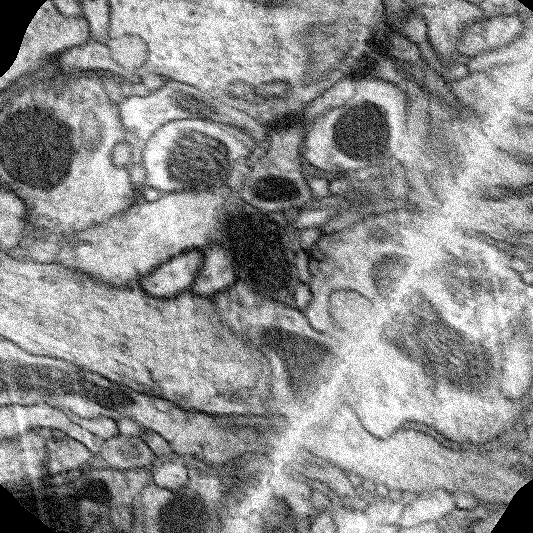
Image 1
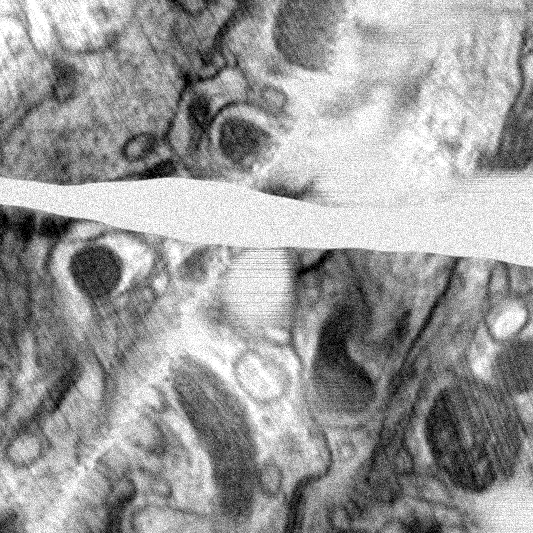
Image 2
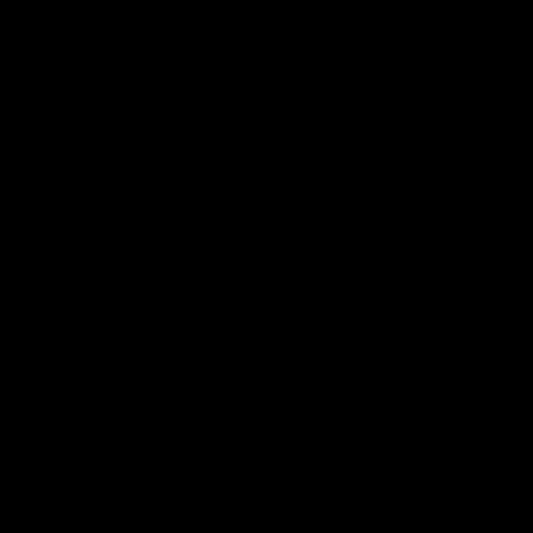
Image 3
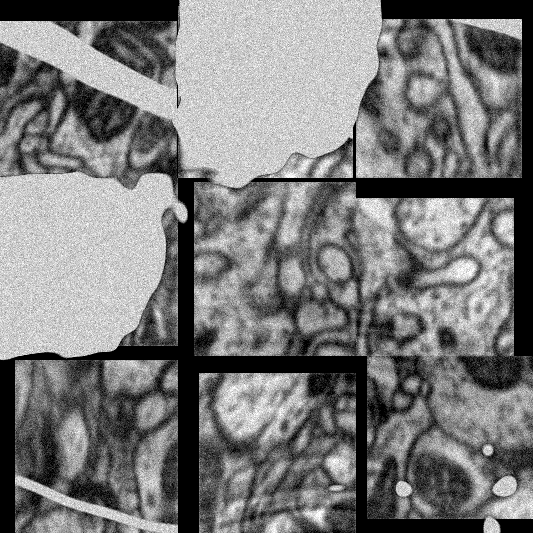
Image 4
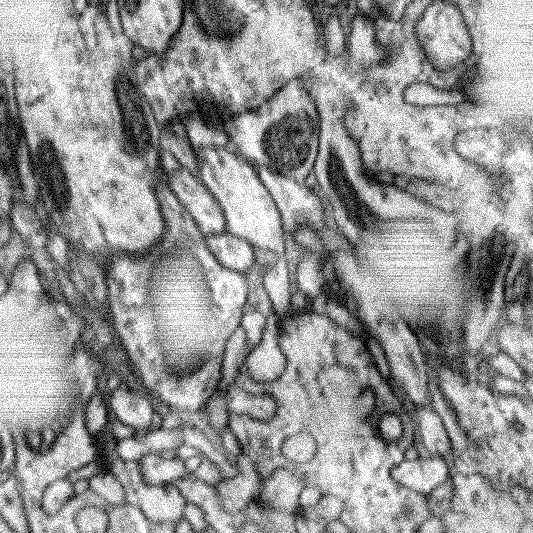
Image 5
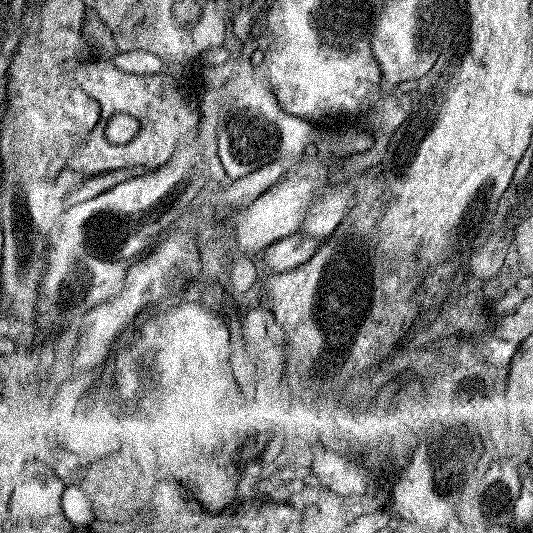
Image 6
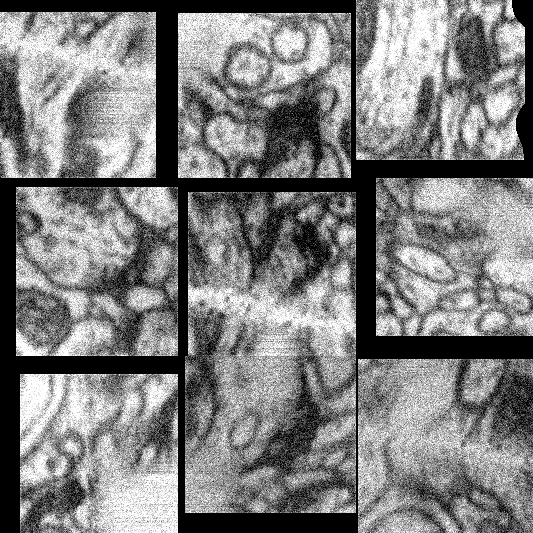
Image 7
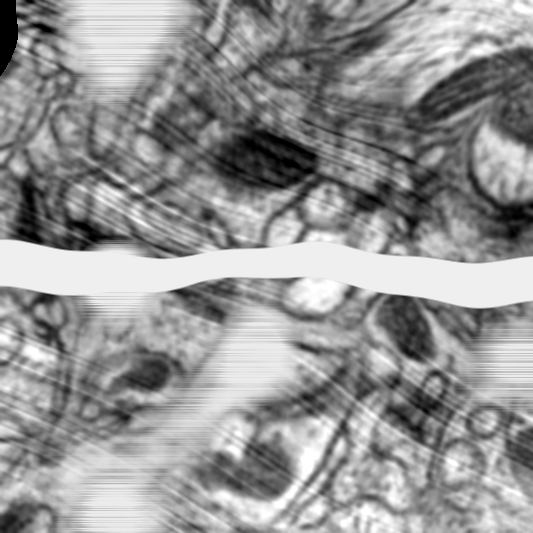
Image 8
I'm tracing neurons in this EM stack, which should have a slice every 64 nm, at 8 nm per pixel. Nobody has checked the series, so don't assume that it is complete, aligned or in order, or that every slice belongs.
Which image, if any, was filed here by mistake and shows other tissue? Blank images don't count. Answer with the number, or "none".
none

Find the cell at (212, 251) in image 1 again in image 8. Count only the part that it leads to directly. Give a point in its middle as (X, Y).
(282, 232)

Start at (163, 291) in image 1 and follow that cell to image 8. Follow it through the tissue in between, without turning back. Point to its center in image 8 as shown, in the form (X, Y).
(326, 204)

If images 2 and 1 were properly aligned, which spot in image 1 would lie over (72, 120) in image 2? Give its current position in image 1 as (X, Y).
(292, 24)

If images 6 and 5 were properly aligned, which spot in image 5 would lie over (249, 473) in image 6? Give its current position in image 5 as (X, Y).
(249, 463)

